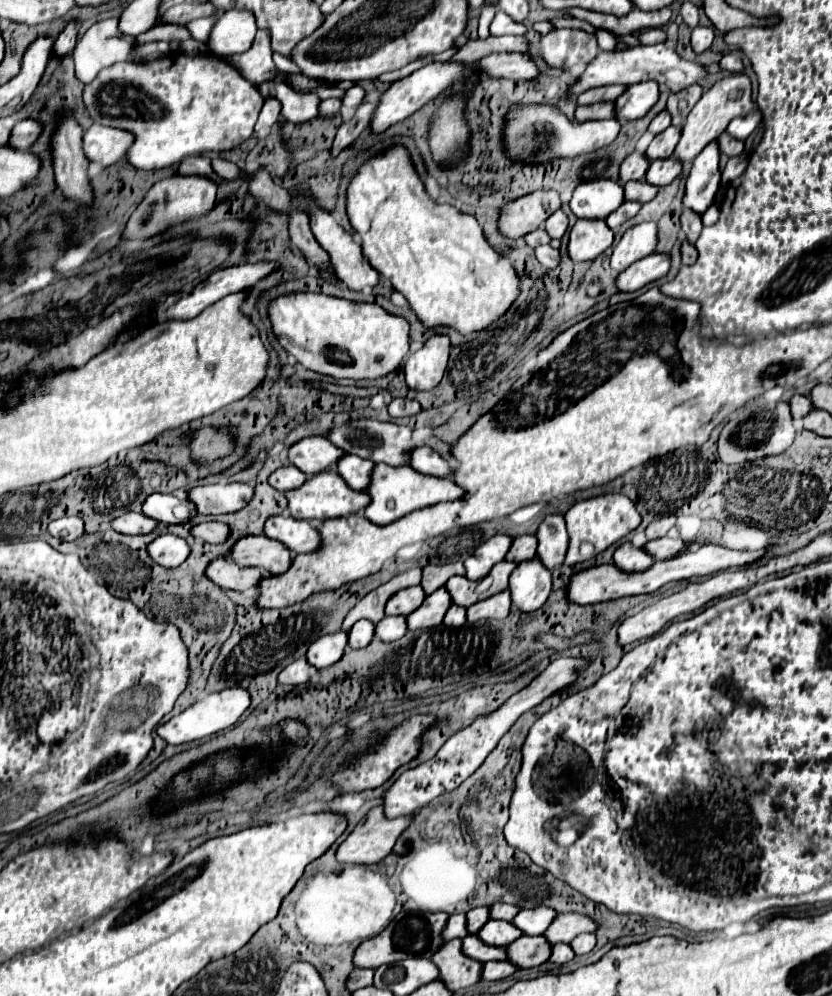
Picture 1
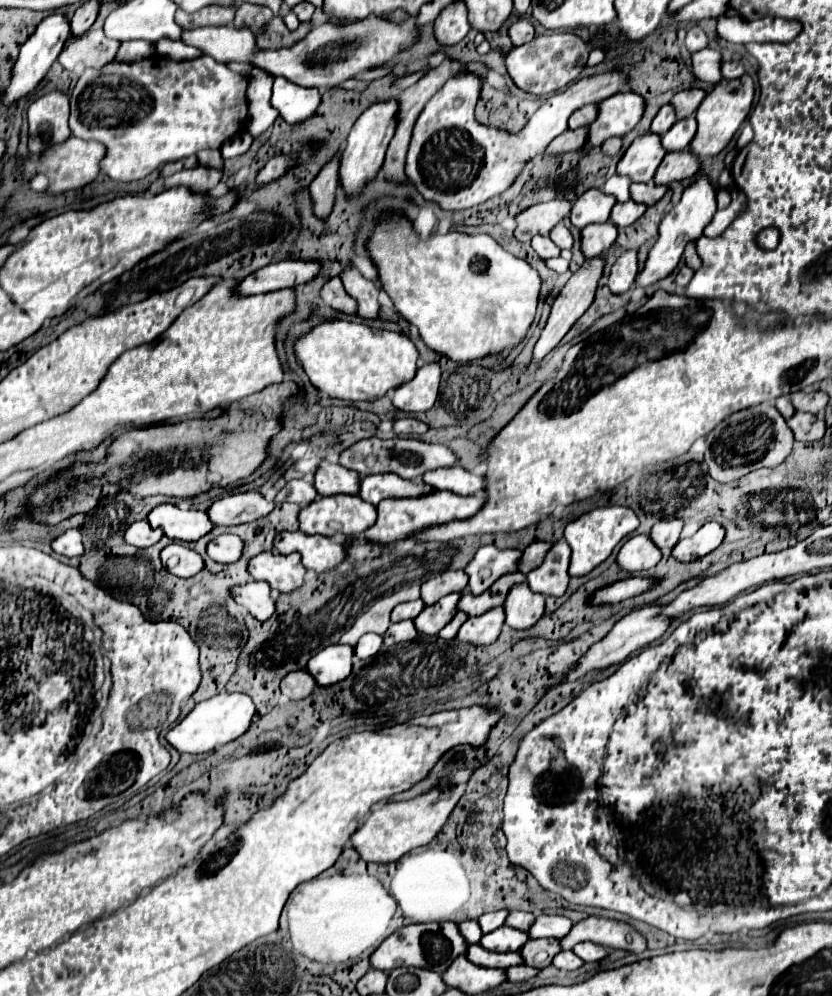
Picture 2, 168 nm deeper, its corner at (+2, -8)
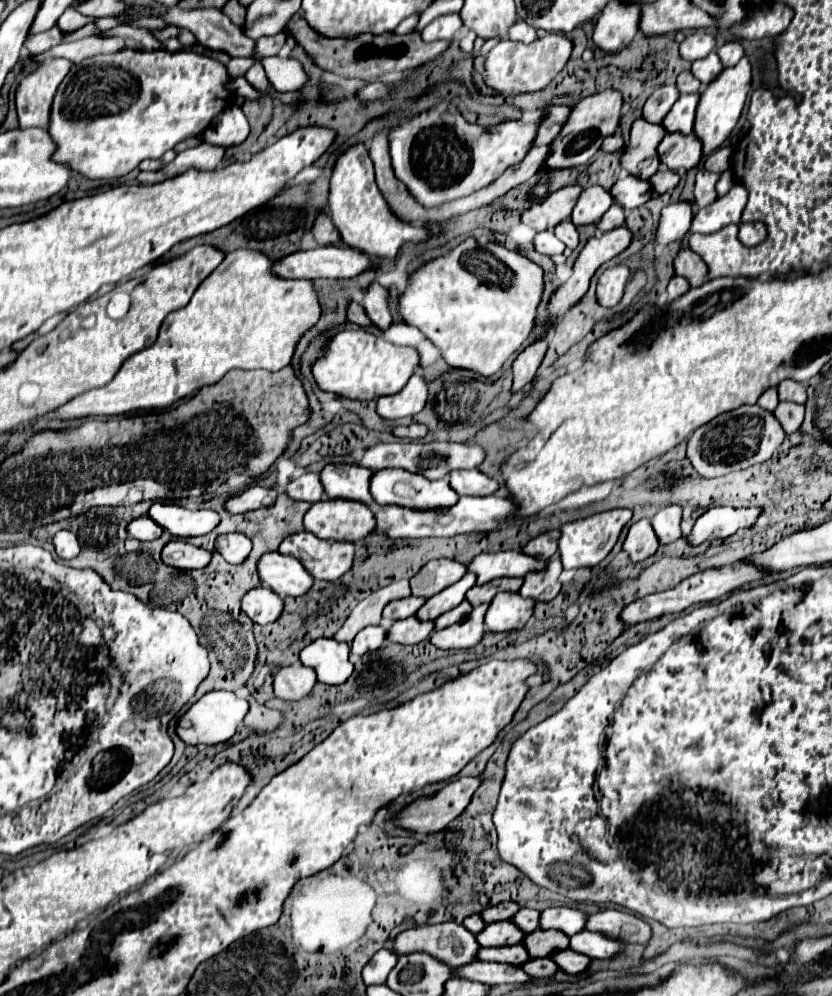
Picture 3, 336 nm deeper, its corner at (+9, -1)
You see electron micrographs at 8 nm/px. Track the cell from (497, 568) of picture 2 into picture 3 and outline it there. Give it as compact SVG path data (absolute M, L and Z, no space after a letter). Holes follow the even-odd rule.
M495 552L479 554L467 566L469 572L477 574L477 584L487 584L497 578L525 578L533 570L545 570L545 562L531 558L523 552Z

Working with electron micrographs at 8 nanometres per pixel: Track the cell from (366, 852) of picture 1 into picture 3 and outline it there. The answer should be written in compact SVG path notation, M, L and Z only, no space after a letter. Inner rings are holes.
M455 778L433 798L415 800L395 814L393 822L411 834L441 832L469 806L481 778Z

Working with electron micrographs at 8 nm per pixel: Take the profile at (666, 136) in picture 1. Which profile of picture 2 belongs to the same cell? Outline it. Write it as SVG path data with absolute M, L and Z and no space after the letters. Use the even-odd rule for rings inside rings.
M690 117L690 119L682 119L682 121L676 121L672 125L672 129L662 135L662 147L666 153L670 151L682 151L688 147L690 139L694 137L696 133L696 119Z

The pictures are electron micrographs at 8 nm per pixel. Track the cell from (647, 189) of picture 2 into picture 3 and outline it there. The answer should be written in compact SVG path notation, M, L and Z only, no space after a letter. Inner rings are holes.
M659 170L655 176L649 178L653 190L657 194L665 194L665 192L671 192L677 184L679 184L679 174L677 172L671 172L671 170Z

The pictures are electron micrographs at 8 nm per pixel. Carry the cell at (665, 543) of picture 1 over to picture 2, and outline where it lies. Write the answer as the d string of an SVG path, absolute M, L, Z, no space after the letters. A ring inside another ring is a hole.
M718 523L702 525L692 537L680 539L678 545L672 549L672 557L676 561L694 561L710 551L714 551L724 539L724 527Z

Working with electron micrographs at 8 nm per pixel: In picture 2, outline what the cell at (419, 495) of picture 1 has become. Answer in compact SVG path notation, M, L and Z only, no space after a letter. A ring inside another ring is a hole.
M436 489L436 493L430 493L428 497L388 497L388 501L380 501L380 505L376 507L378 509L376 525L372 525L372 529L366 529L364 537L384 545L384 543L392 543L398 539L408 539L416 531L430 527L430 525L448 523L452 519L468 519L484 505L482 493L484 491L472 493L468 497L460 497L460 495Z

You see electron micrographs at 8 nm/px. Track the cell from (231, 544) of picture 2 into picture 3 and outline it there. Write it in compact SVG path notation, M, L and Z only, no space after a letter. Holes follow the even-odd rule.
M225 534L225 536L219 536L217 542L217 552L229 562L229 564L241 564L245 562L245 558L249 556L253 544L247 536L243 534Z

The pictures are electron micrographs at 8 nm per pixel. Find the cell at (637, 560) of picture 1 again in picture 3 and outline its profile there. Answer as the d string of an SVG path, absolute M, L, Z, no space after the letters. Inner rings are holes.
M639 520L639 522L631 524L623 548L633 562L641 562L641 560L647 560L649 556L653 556L659 548L659 540L655 536L651 522Z

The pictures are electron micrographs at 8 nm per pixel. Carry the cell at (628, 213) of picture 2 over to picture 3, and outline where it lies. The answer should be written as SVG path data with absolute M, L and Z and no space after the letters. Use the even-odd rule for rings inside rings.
M623 176L613 184L611 194L625 210L633 210L651 198L653 188L649 186L649 180L641 180L637 176Z

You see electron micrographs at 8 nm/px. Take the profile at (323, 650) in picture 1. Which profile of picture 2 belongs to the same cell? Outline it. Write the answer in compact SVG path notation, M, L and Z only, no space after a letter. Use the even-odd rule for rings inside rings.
M330 645L308 661L308 671L316 677L318 685L334 685L346 679L352 671L354 649L350 645Z

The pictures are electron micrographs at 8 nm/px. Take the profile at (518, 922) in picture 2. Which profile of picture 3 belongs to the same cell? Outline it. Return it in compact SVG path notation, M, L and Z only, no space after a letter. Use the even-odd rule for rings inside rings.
M521 908L515 916L513 916L513 922L525 932L525 934L531 934L539 928L539 916L541 912L539 910L529 910L529 908Z

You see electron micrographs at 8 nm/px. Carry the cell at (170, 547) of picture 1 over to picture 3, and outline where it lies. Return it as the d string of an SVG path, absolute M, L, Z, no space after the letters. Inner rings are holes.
M171 540L163 552L163 562L181 568L181 570L193 570L193 568L205 568L211 562L211 552L205 548L197 548L183 540Z

